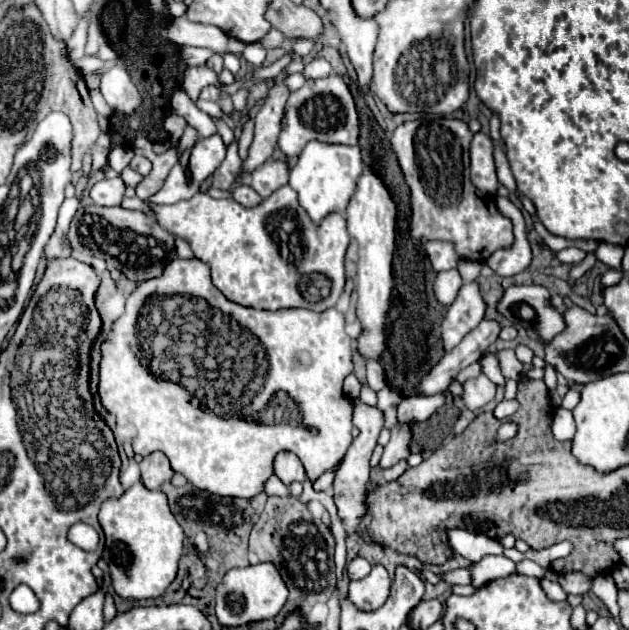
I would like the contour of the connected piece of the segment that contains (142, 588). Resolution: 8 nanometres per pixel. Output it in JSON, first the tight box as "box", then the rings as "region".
{"box":[99,481,183,599],"region":[[[137,481],[133,487],[129,487],[123,497],[119,499],[107,499],[99,511],[99,523],[105,533],[105,551],[103,561],[107,563],[107,571],[113,579],[113,589],[123,599],[153,599],[159,597],[169,583],[177,575],[177,563],[183,551],[183,529],[175,521],[167,497],[163,491],[151,491],[141,481]]]}

